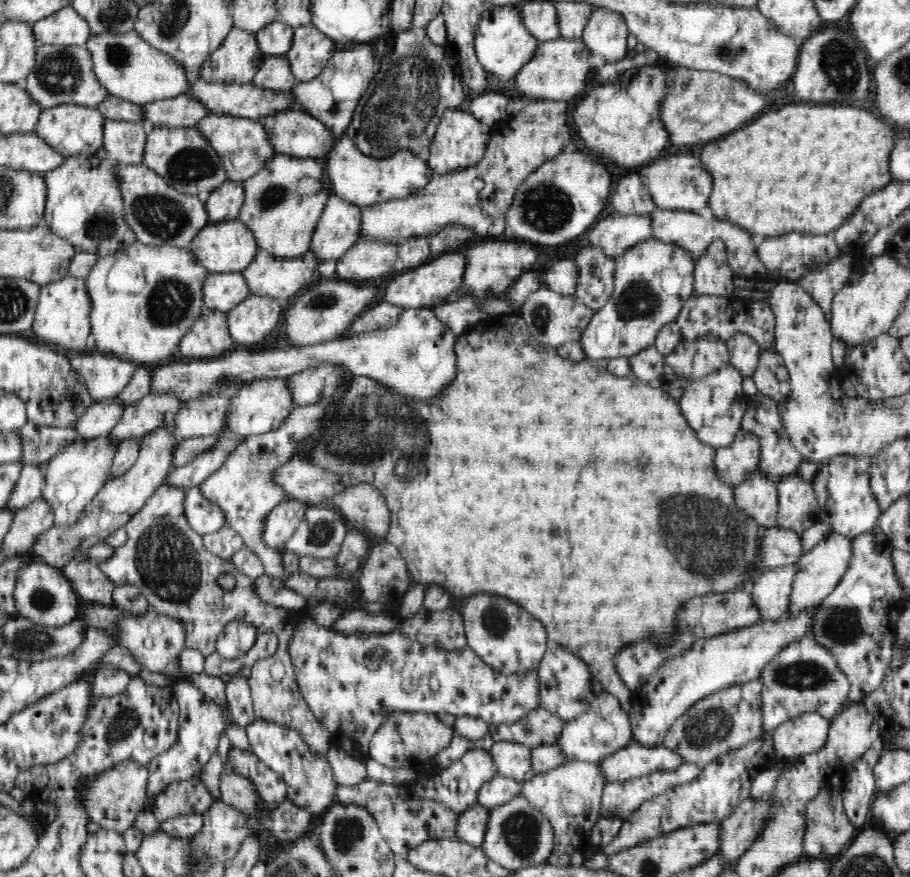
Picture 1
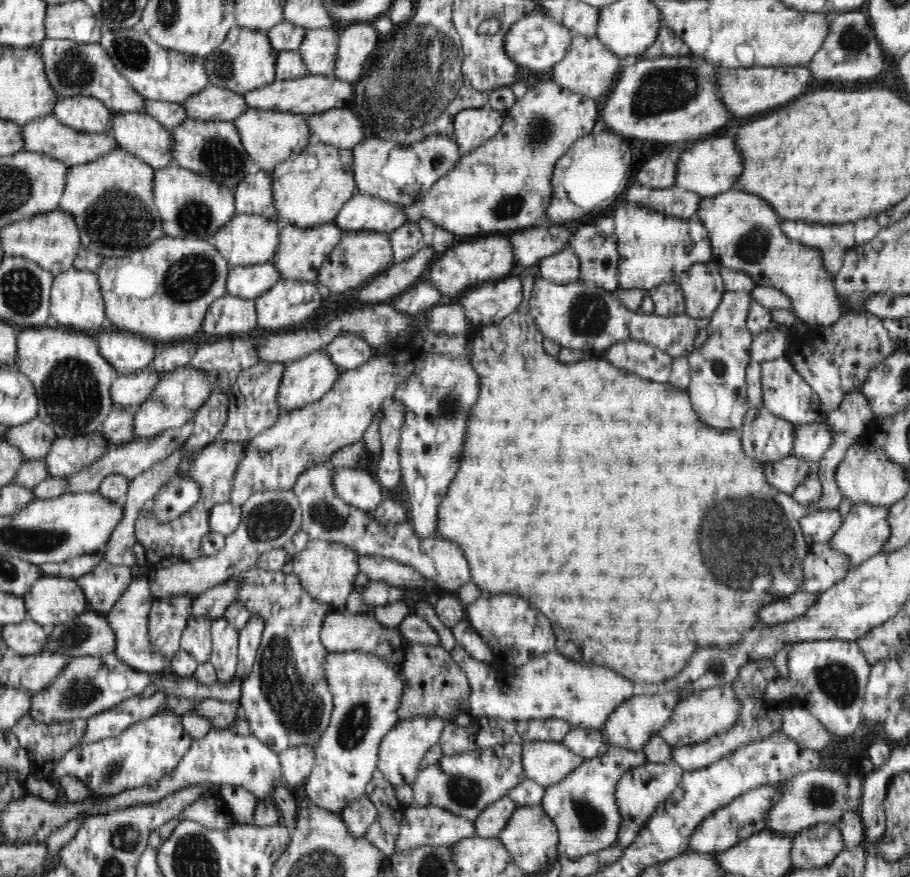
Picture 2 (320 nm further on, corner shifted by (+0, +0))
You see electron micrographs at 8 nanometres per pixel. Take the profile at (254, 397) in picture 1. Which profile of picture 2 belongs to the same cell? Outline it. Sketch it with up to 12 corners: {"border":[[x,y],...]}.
{"border":[[324,348],[286,365],[283,412],[320,400],[342,374]]}

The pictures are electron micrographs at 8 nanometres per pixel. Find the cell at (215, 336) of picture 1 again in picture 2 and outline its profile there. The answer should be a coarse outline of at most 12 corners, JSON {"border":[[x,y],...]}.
{"border":[[225,294],[208,308],[204,334],[232,338],[258,323],[254,300]]}

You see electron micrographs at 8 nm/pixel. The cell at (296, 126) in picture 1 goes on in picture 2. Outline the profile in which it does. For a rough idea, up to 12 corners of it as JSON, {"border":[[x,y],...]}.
{"border":[[347,107],[306,115],[311,141],[351,150],[368,136]]}

